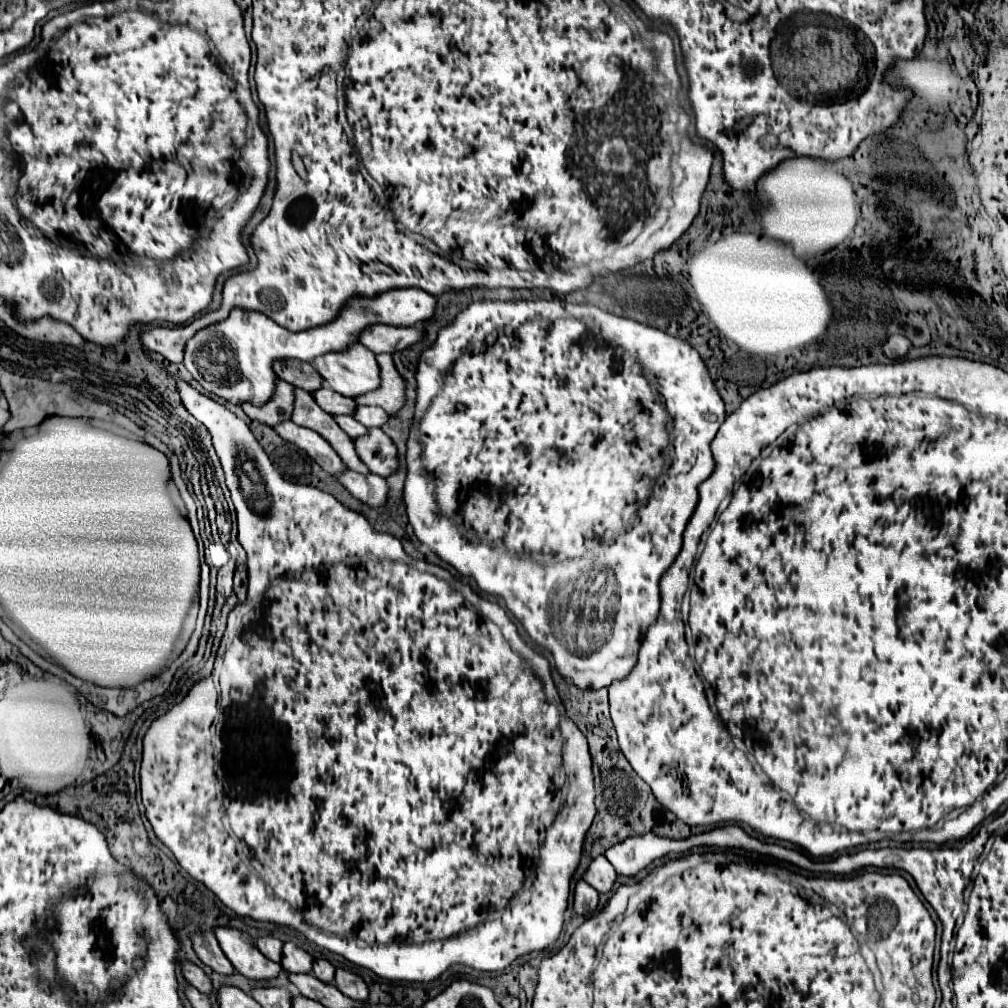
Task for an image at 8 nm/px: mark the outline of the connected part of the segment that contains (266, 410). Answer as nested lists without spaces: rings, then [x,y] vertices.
[[[277,380],[275,382],[275,392],[271,396],[269,402],[265,402],[263,406],[253,406],[249,402],[243,402],[241,408],[245,410],[245,414],[253,420],[259,420],[263,424],[275,426],[279,422],[285,422],[291,418],[291,406],[293,406],[293,386]]]

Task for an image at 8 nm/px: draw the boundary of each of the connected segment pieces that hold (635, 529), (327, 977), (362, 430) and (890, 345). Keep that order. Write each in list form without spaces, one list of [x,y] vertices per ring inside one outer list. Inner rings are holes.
[[[558,299],[515,300],[515,302],[479,300],[479,302],[469,304],[461,314],[457,314],[457,318],[451,324],[447,324],[439,330],[435,344],[429,346],[419,358],[415,378],[417,378],[415,420],[419,420],[423,410],[427,410],[419,422],[419,444],[423,450],[423,466],[421,466],[421,452],[407,452],[407,456],[405,456],[407,458],[407,476],[405,476],[405,486],[403,486],[403,504],[405,504],[409,524],[413,526],[417,540],[423,546],[427,546],[433,554],[437,554],[443,562],[451,564],[459,574],[473,578],[481,592],[505,600],[505,606],[513,614],[513,618],[517,622],[521,622],[523,628],[527,626],[527,636],[535,644],[543,646],[545,650],[549,650],[553,654],[557,672],[563,678],[569,678],[579,690],[609,688],[615,680],[627,678],[631,668],[635,668],[635,664],[637,664],[637,654],[639,654],[643,634],[647,634],[649,626],[659,616],[659,608],[661,608],[659,582],[661,582],[661,576],[675,562],[677,554],[681,552],[683,532],[685,532],[685,528],[697,508],[697,502],[699,502],[697,488],[701,482],[705,482],[715,472],[715,460],[713,460],[710,443],[713,442],[721,422],[725,420],[725,402],[709,374],[709,368],[705,366],[703,358],[699,356],[699,352],[689,342],[685,342],[681,338],[675,338],[663,330],[639,324],[635,320],[615,316],[615,314],[605,312],[591,304],[569,304]],[[669,430],[673,430],[673,434],[675,434],[675,466],[671,466],[671,468],[667,468],[667,450],[665,450],[669,444],[669,438],[671,438]],[[423,468],[427,470],[427,474],[433,476],[435,488],[431,486],[431,480],[427,478]],[[449,518],[461,520],[463,524],[467,524],[471,530],[475,530],[475,534],[481,542],[467,540],[459,532],[459,526],[455,522],[451,522]],[[499,540],[509,542],[509,546],[513,546],[517,552],[539,553],[533,554],[532,557],[521,553],[512,554],[504,552],[504,544],[489,543],[499,542]]]
[[[317,958],[317,960],[313,960],[313,974],[323,982],[331,982],[333,974],[335,974],[335,966],[325,958]]]
[[[333,416],[335,418],[335,422],[337,422],[337,426],[347,434],[347,436],[351,436],[351,438],[357,438],[357,436],[363,436],[363,434],[367,434],[367,428],[363,426],[363,424],[359,424],[355,418],[351,418],[351,416]]]
[[[891,336],[883,346],[883,354],[889,360],[897,360],[897,358],[903,358],[907,354],[909,346],[911,346],[911,342],[905,336]]]

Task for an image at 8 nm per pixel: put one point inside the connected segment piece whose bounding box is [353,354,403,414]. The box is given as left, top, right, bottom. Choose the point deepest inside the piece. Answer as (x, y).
(389, 395)

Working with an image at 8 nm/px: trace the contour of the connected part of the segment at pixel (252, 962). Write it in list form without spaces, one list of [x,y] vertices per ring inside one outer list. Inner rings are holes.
[[[215,926],[215,936],[221,944],[221,950],[231,960],[237,972],[251,980],[265,980],[279,974],[281,964],[271,962],[269,958],[263,958],[259,954],[259,948],[255,946],[253,938],[239,928],[231,926]]]

